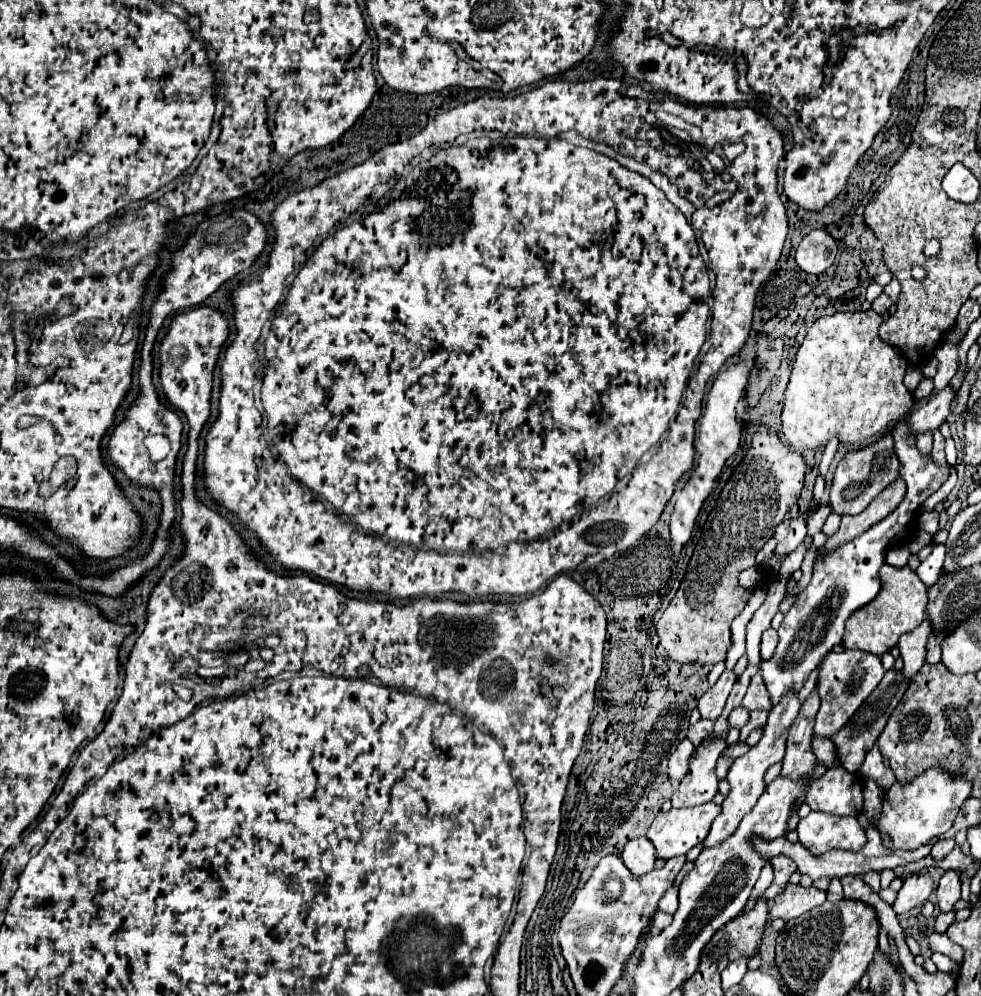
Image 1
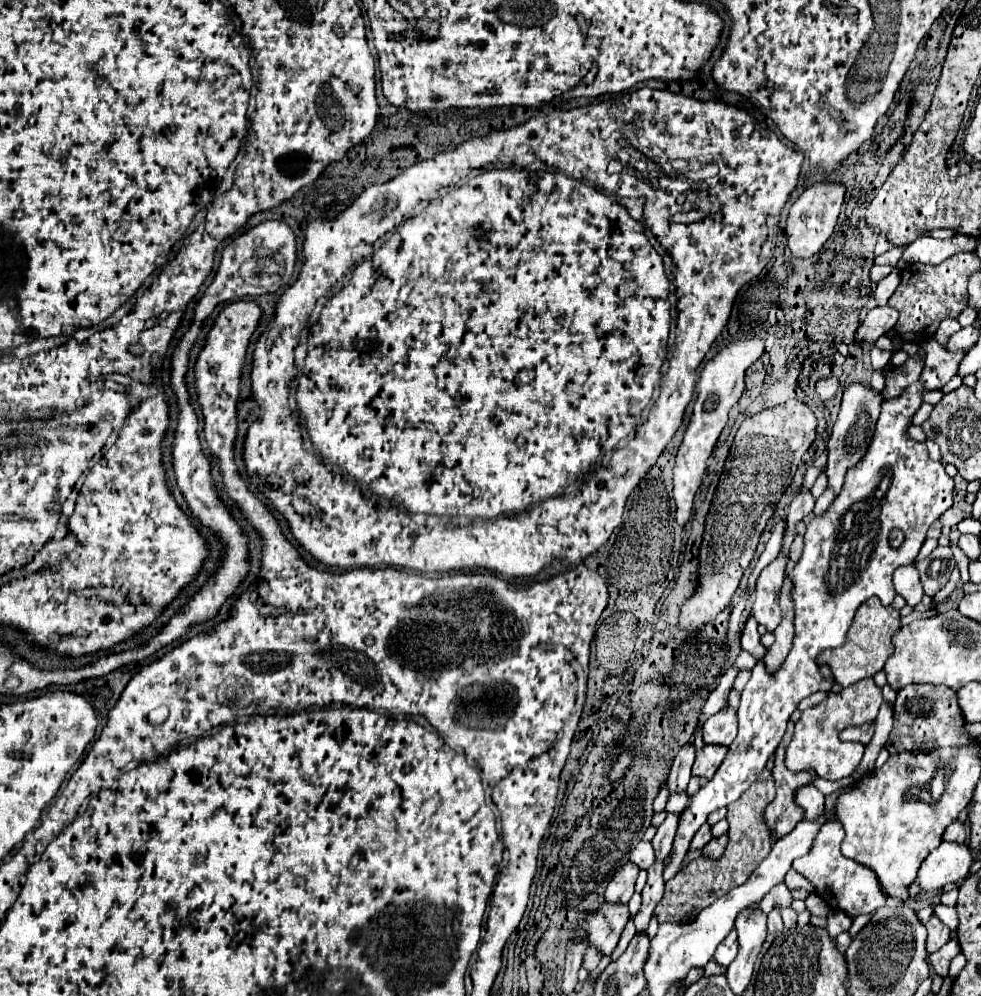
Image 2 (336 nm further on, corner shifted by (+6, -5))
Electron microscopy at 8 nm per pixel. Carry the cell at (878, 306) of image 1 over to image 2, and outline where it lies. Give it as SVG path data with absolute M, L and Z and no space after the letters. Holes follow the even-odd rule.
M884 305L884 307L874 307L866 313L864 321L860 323L860 327L856 329L854 335L854 343L862 345L862 343L874 343L878 337L882 337L886 331L890 331L898 321L898 313L896 309Z

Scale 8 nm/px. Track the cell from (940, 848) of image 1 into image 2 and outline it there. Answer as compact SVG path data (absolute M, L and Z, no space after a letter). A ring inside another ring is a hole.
M954 821L946 831L944 831L944 841L954 841L954 843L964 843L964 825L960 821Z

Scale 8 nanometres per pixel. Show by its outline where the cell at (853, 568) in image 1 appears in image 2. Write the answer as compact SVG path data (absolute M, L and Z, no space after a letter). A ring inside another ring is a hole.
M912 383L900 397L882 403L874 439L864 455L864 461L848 473L844 493L834 499L824 515L814 517L808 525L804 535L804 553L796 567L788 573L794 581L794 645L776 673L768 673L764 661L756 663L752 669L752 677L740 697L736 741L730 745L730 751L712 781L708 781L692 797L690 807L682 811L680 829L672 849L674 855L670 865L664 867L664 881L678 873L692 835L706 823L706 815L734 803L756 781L768 759L774 757L798 703L816 691L828 691L832 687L832 681L824 679L818 671L816 657L824 649L844 645L854 613L866 599L876 595L884 605L892 603L896 595L892 573L896 567L908 565L916 559L928 527L952 507L954 479L946 473L940 461L932 461L928 457L924 443L910 439L906 433L912 423L912 415L922 403L922 393L924 387L920 383ZM892 529L900 529L904 533L904 543L900 547L890 545L888 535Z

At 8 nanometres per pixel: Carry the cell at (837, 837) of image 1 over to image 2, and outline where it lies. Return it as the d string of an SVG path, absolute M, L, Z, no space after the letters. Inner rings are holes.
M826 821L820 827L820 831L812 843L812 849L804 857L794 859L792 867L798 873L802 873L816 887L816 895L820 895L830 907L840 909L850 917L872 914L880 907L884 907L886 893L872 869L868 869L852 859L846 859L840 853L842 839L844 839L842 825L838 821Z

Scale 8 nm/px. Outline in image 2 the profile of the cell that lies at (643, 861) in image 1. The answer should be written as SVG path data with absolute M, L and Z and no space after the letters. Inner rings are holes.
M628 861L616 875L614 875L614 879L608 883L608 887L606 887L606 901L612 901L612 903L618 903L618 901L622 901L622 903L628 903L628 899L632 897L632 893L634 893L634 881L636 881L636 877L638 877L638 865L636 863L632 863L632 861Z

